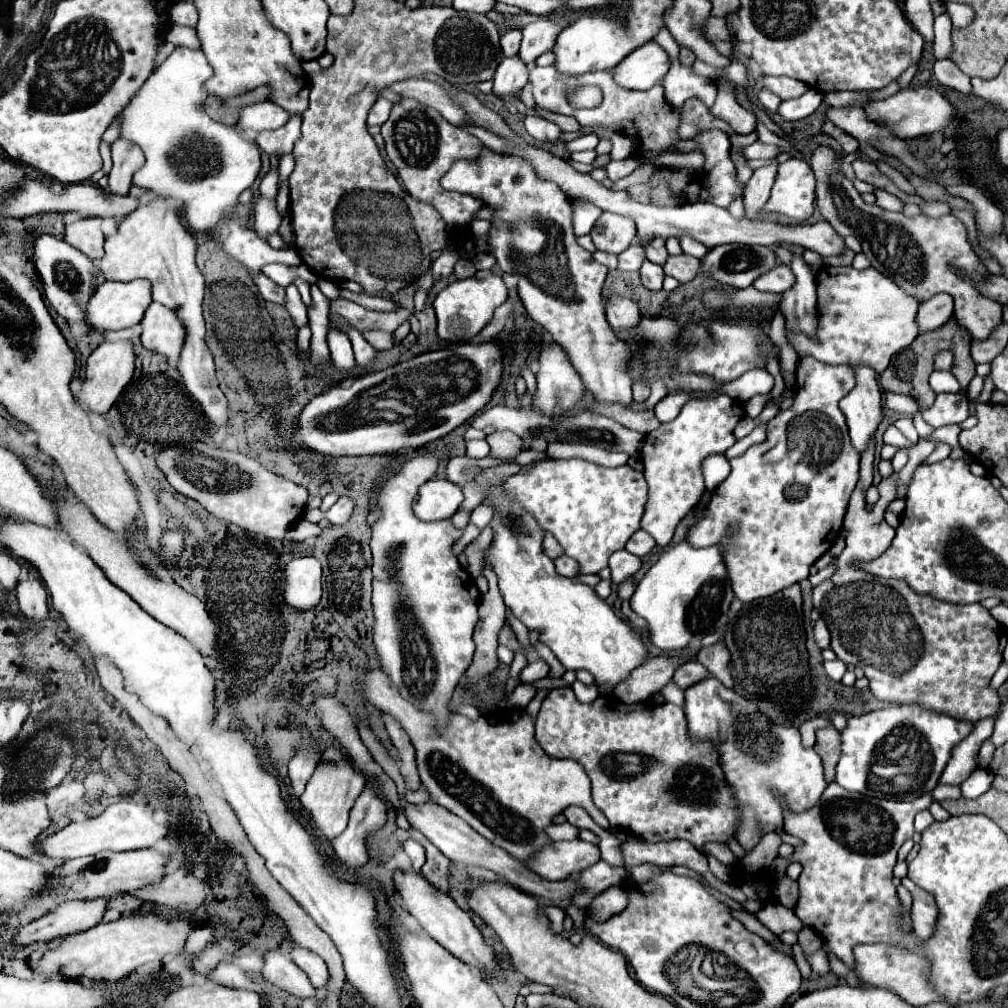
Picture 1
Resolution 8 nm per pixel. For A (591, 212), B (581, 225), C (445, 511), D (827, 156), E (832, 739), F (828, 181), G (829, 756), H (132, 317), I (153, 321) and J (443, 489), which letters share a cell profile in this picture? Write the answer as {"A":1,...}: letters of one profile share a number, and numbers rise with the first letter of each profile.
{"A":1,"B":1,"C":2,"D":3,"E":4,"F":3,"G":4,"H":5,"I":6,"J":2}

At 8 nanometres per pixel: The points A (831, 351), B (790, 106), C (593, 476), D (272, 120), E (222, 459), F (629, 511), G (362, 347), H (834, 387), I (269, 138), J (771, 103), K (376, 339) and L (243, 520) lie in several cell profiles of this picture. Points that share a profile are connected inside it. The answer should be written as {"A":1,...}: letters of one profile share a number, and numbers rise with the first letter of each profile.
{"A":1,"B":2,"C":3,"D":4,"E":5,"F":3,"G":6,"H":7,"I":8,"J":9,"K":10,"L":5}

